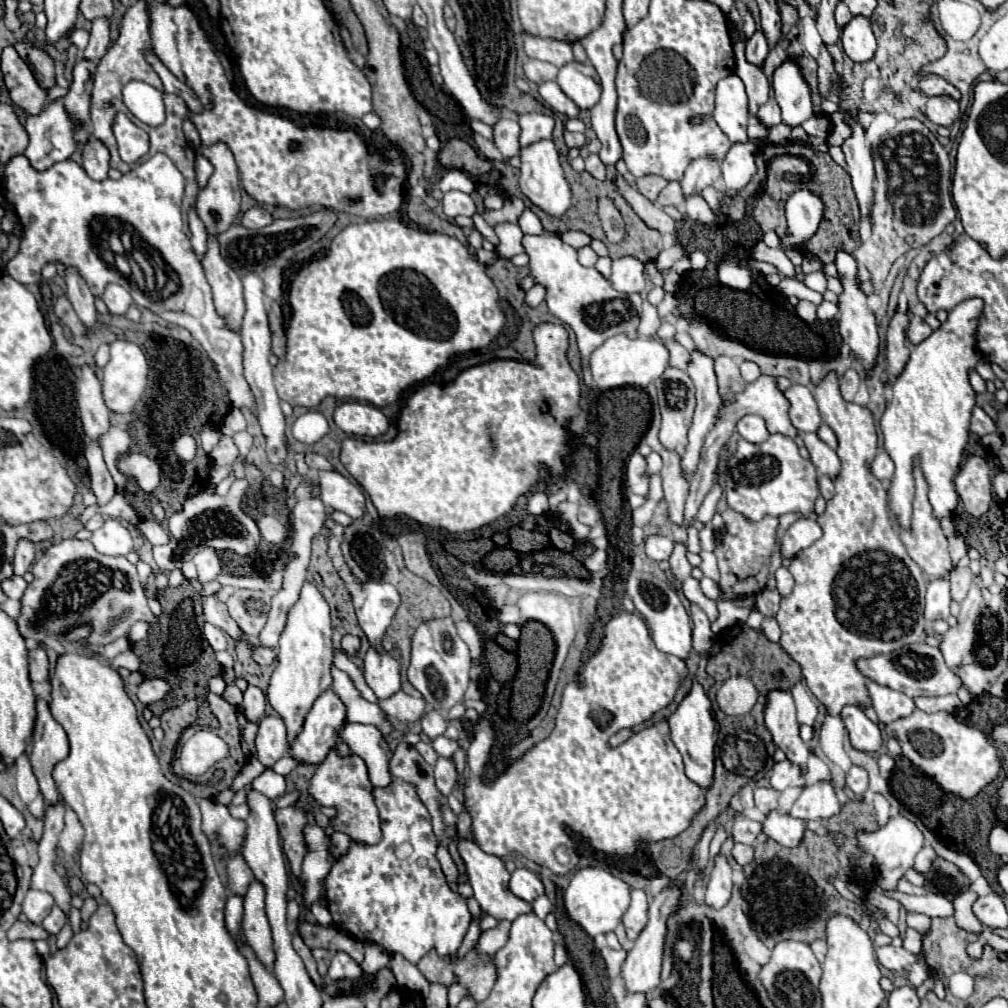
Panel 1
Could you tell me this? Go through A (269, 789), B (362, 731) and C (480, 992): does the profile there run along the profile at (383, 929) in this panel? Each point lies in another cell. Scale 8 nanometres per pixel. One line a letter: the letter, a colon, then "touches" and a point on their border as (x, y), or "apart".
A: apart
B: touches (384, 788)
C: touches (434, 951)

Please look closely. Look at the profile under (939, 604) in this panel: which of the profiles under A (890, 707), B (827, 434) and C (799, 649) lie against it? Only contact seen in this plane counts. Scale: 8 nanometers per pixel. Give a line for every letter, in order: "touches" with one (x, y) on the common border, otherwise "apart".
A: apart
B: apart
C: touches (924, 602)

